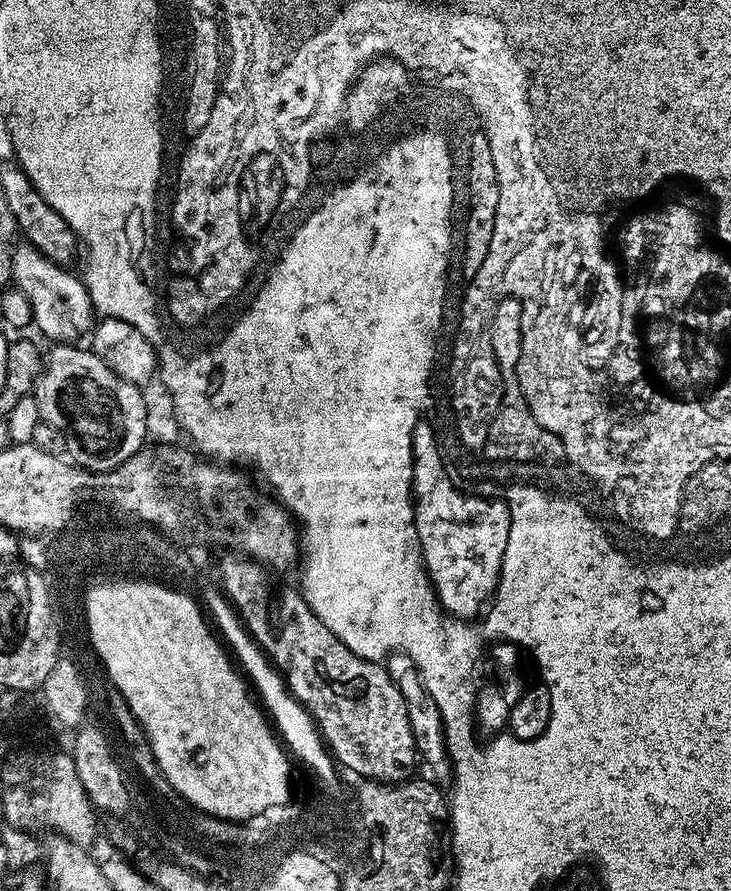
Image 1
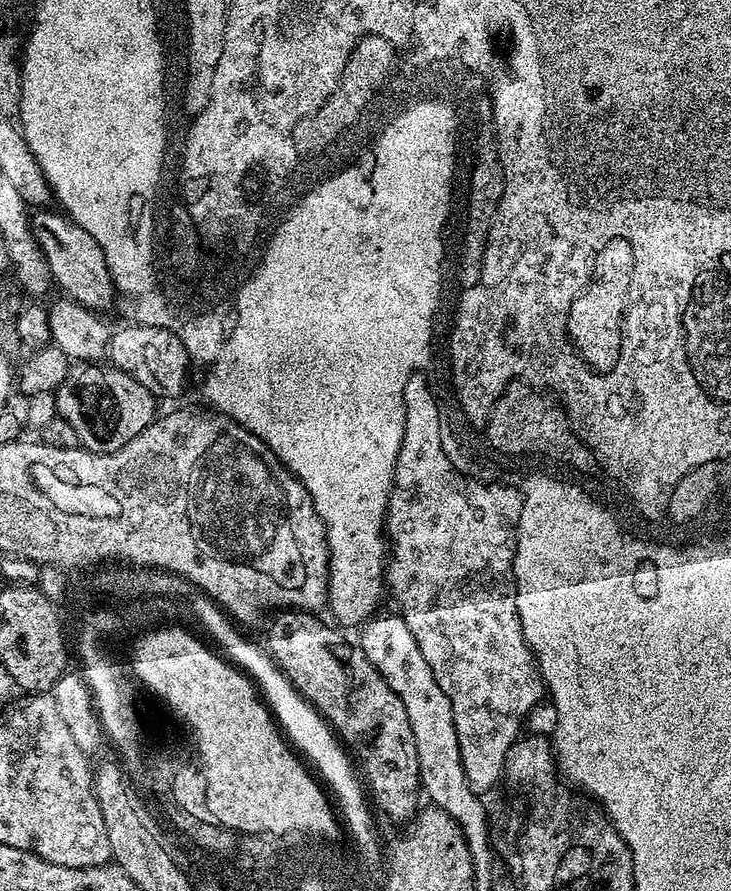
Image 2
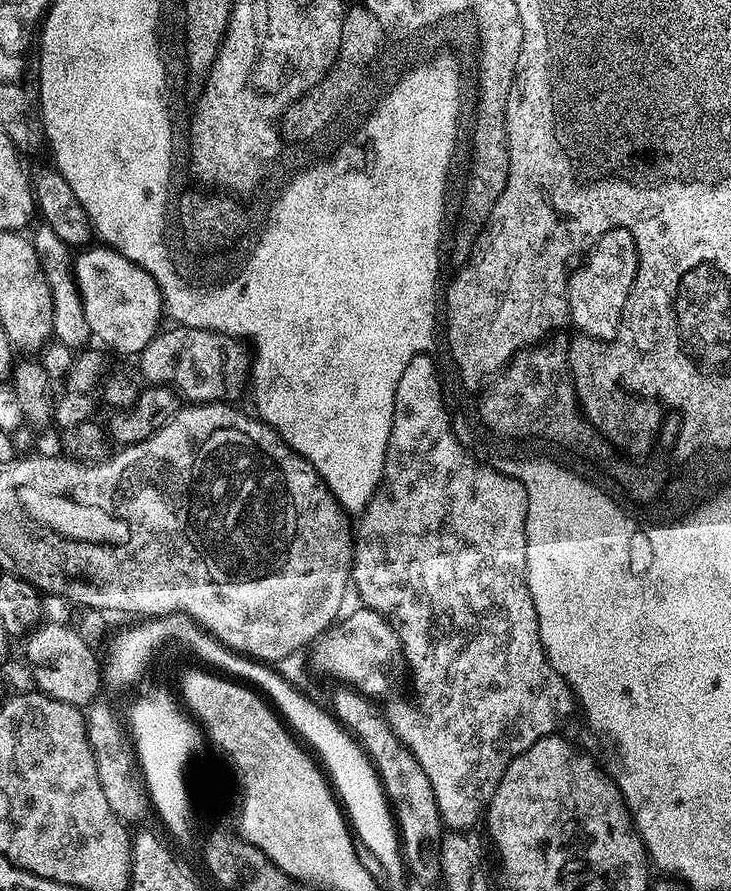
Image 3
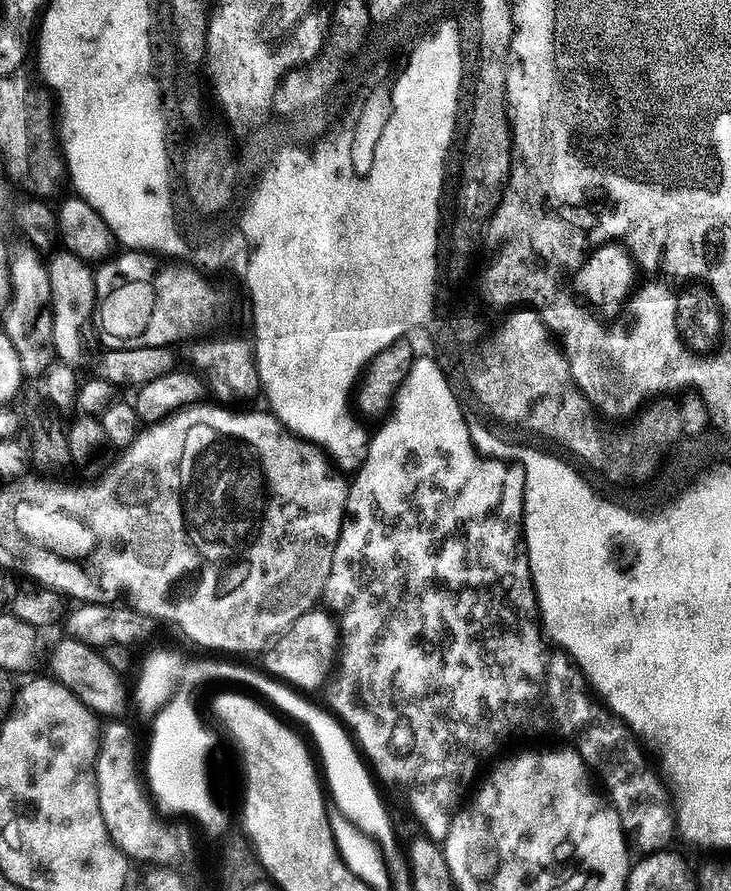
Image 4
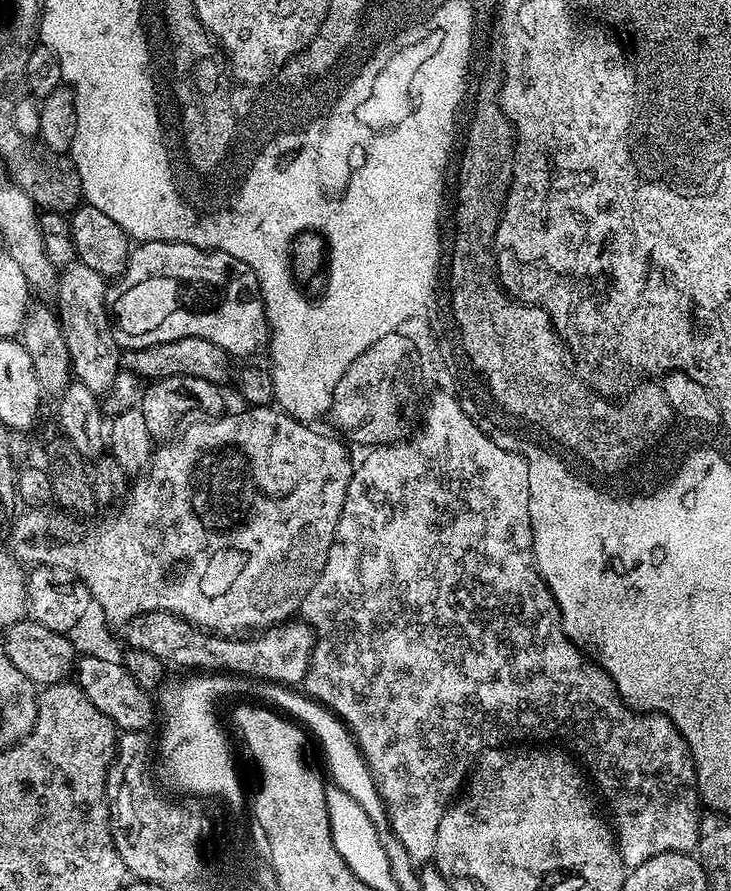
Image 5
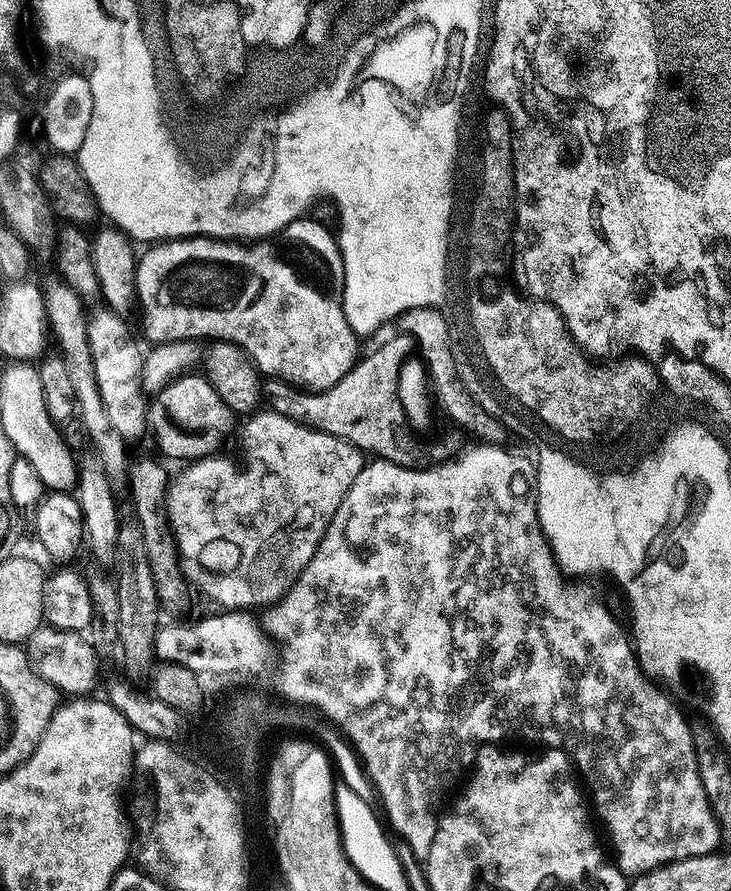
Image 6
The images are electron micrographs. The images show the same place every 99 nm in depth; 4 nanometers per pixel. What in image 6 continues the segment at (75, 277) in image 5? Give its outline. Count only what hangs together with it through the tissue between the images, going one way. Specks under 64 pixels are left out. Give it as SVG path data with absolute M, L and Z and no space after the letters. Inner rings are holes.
M99 306L87 313L88 318L88 341L90 342L90 358L94 360L94 378L98 384L98 394L102 396L102 406L118 434L125 438L145 435L148 422L148 404L143 390L140 389L140 375L144 365L144 352L136 345L132 332L123 315L113 312L107 306Z

